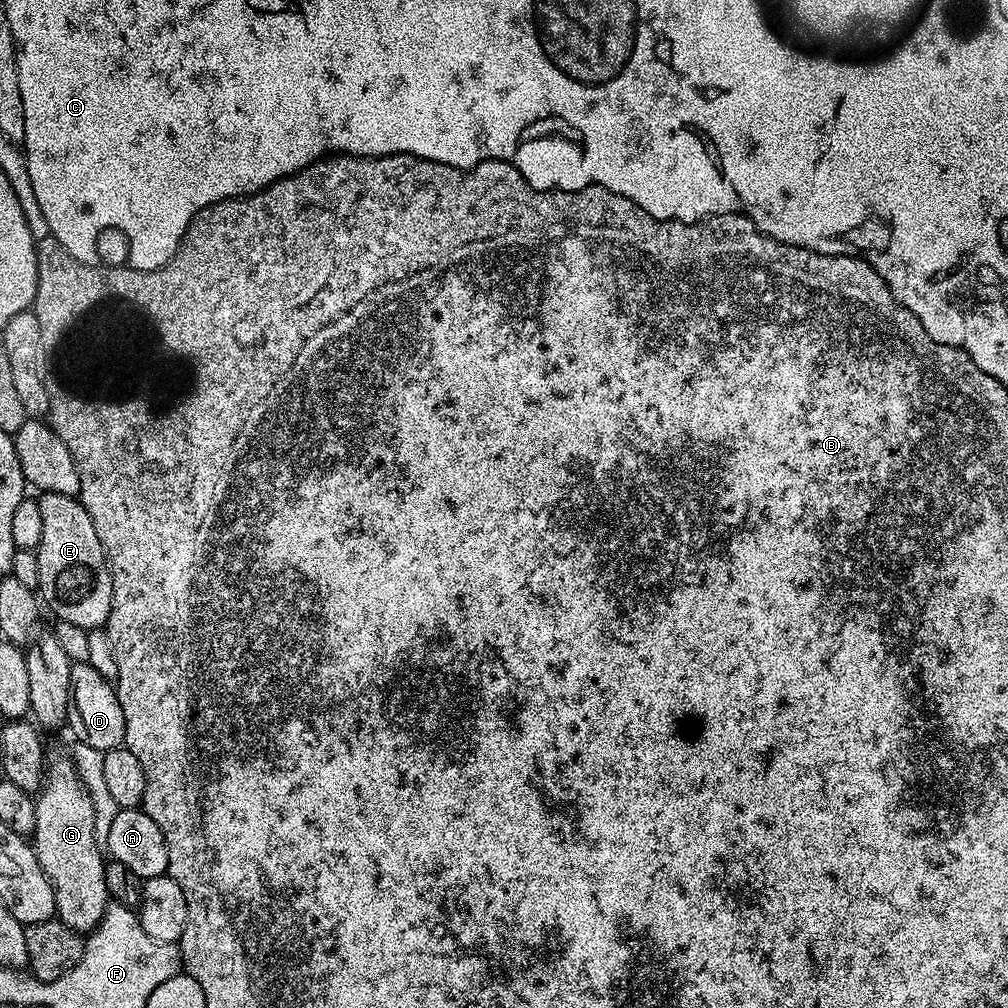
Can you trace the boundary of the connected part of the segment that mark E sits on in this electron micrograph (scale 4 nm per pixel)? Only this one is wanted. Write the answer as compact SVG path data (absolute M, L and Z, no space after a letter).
M46 492L39 497L39 502L42 542L34 551L40 579L38 592L47 611L49 608L60 622L70 622L87 630L103 629L108 623L112 605L112 574L90 514L86 514L75 496Z

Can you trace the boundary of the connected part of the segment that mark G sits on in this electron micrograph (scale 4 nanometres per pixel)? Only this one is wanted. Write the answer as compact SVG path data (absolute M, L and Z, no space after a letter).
M60 756L53 764L51 761L47 765L44 787L40 789L35 801L36 813L34 814L34 830L30 837L31 846L36 851L38 862L54 890L55 919L70 926L70 930L81 934L91 934L95 932L102 914L108 909L110 903L104 873L106 856L102 851L102 845L94 838L94 802L84 789L79 771L71 759L67 760L66 757Z

